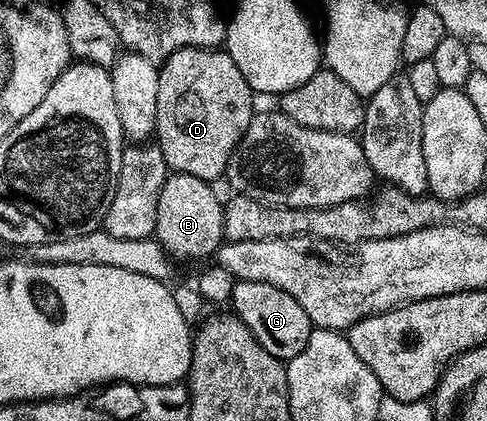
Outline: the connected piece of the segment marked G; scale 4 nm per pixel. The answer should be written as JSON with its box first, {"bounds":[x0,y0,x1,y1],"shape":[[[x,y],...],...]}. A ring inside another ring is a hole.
{"bounds":[230,281,314,363],"shape":[[[236,281],[232,287],[232,299],[230,302],[231,312],[239,317],[242,323],[262,343],[270,355],[274,355],[285,363],[289,362],[292,357],[298,355],[304,347],[314,328],[310,315],[302,311],[298,299],[286,295],[278,287],[270,283],[254,283],[253,281]]]}

